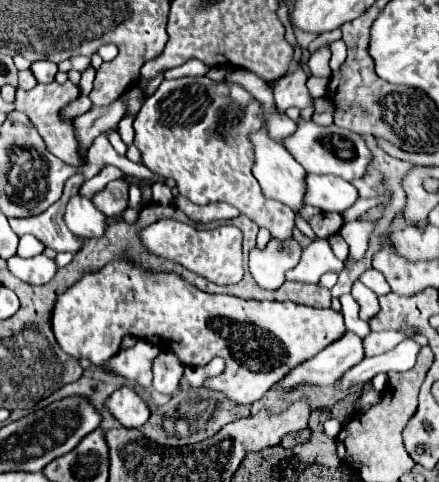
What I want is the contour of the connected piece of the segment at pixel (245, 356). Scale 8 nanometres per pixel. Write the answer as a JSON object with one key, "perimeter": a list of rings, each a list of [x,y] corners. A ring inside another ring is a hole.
{"perimeter":[[[131,257],[115,259],[103,269],[87,273],[63,295],[59,295],[51,311],[51,327],[59,347],[65,353],[75,359],[85,357],[97,366],[119,351],[119,343],[125,335],[149,341],[163,351],[173,351],[185,365],[191,367],[199,367],[215,357],[223,357],[227,361],[225,373],[209,379],[205,387],[223,391],[231,401],[241,405],[259,401],[293,367],[315,357],[323,347],[327,347],[327,343],[333,343],[345,331],[343,315],[333,309],[313,309],[291,301],[245,301],[233,295],[211,295],[193,287],[177,273],[151,273],[133,263]]]}

